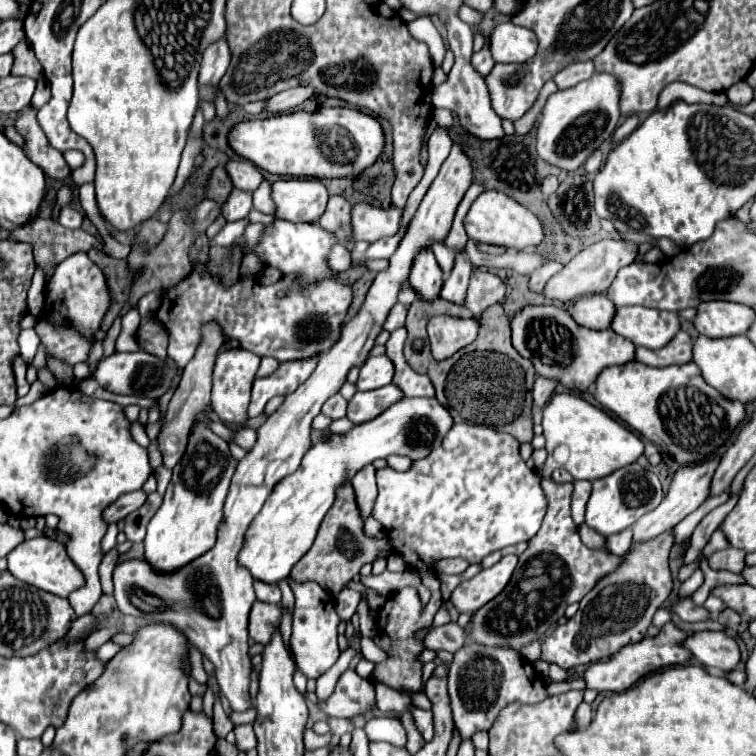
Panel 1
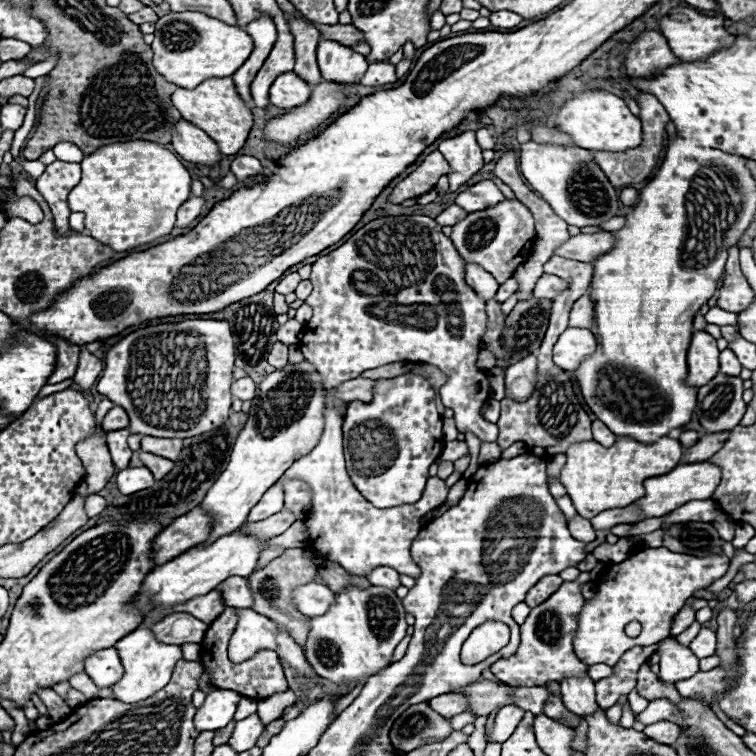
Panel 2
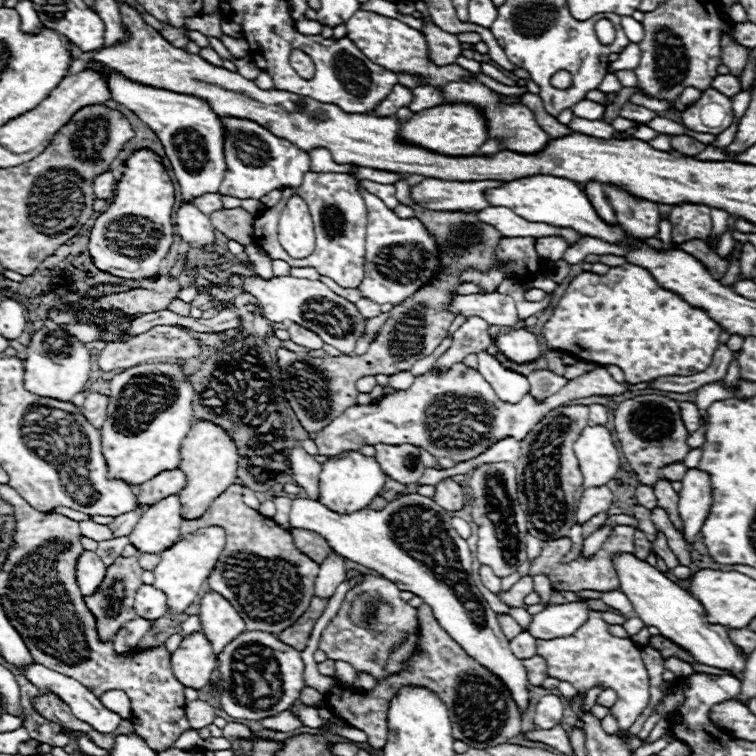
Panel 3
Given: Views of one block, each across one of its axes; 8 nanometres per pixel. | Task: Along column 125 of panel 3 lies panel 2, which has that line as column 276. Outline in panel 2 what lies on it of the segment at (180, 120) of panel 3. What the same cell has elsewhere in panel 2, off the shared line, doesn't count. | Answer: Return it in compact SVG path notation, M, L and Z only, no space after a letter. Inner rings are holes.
M282 72L272 88L270 88L270 102L278 108L290 110L292 106L300 106L310 98L312 88L294 72Z

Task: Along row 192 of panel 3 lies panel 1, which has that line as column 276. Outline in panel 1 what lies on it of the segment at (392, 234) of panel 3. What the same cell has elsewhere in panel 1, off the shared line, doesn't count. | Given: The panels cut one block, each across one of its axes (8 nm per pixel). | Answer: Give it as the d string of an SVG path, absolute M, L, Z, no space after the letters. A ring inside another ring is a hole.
M262 358L262 364L258 368L256 378L266 378L268 374L274 374L276 372L276 366L280 366L280 364L274 362L274 358Z

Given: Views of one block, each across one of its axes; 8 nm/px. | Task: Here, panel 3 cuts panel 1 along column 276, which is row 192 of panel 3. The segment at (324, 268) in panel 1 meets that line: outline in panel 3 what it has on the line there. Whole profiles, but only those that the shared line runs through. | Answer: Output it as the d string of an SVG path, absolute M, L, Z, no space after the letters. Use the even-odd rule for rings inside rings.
M220 116L220 122L226 126L224 138L224 156L226 156L226 174L220 186L220 194L234 196L240 200L254 198L260 200L268 192L284 186L298 188L302 184L304 174L310 170L308 152L300 150L292 142L274 136L270 130L260 126L258 122L234 116Z

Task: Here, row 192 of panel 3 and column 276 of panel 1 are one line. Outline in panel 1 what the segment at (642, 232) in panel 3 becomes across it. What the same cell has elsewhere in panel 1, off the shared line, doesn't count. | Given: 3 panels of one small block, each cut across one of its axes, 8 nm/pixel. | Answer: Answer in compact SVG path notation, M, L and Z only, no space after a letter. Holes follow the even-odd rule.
M256 600L250 610L250 624L248 624L250 638L254 642L266 646L270 642L272 634L276 632L276 628L280 626L280 620L282 620L280 606Z

